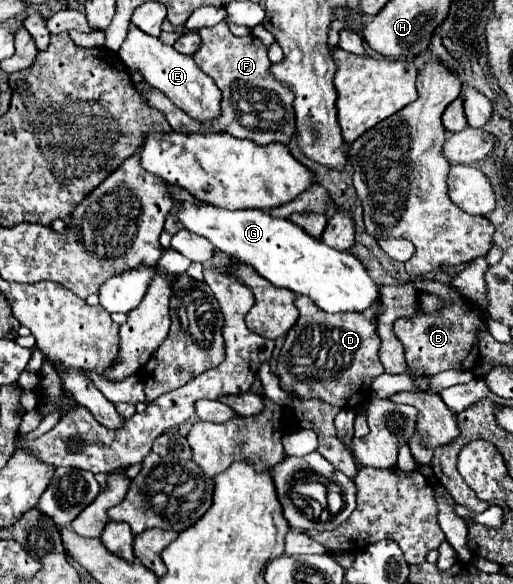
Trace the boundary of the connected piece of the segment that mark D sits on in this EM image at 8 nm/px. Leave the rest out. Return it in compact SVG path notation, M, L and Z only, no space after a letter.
M297 298L297 324L285 336L277 360L277 376L283 390L291 390L301 398L321 398L339 408L357 408L367 404L371 396L371 382L383 374L379 360L377 316L379 302L363 314L327 314L311 302L311 298Z

